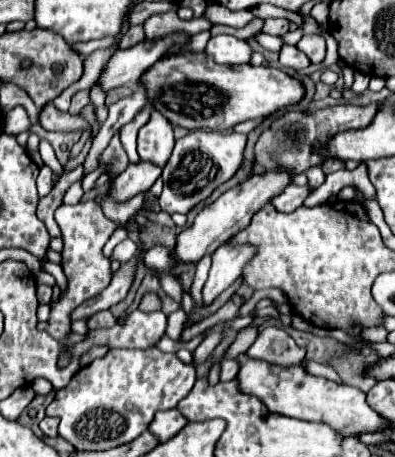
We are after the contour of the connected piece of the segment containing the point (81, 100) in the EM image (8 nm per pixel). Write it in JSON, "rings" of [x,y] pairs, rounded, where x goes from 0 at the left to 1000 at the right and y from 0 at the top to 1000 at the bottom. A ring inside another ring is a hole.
{"rings":[[[200,197],[200,201],[185,206],[175,245],[180,245],[180,249],[200,249],[200,241],[210,241],[225,223],[230,223],[230,219],[225,219],[225,197]]]}

